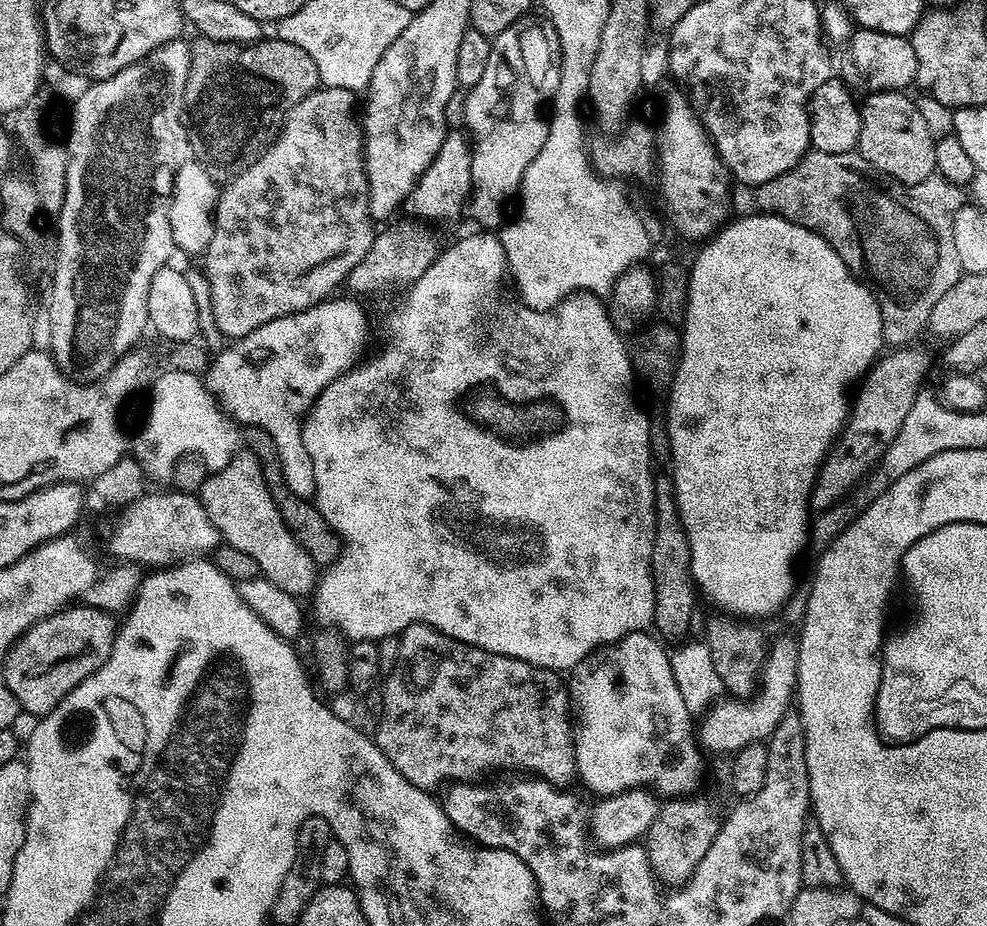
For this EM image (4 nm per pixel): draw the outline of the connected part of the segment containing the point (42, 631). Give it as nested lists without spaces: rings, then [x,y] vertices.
[[[69,606],[44,620],[39,620],[33,628],[25,630],[24,635],[13,644],[12,649],[6,654],[6,662],[2,666],[2,682],[18,698],[21,709],[29,712],[32,718],[45,716],[74,686],[81,684],[90,674],[94,674],[110,658],[110,650],[114,650],[118,624],[113,613],[103,612],[101,608],[87,606]]]

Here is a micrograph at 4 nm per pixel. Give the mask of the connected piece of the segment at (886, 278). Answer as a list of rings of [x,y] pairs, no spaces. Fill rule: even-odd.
[[[809,150],[804,153],[802,159],[798,161],[790,170],[786,170],[786,174],[782,174],[778,178],[770,178],[770,182],[762,182],[755,185],[756,204],[761,213],[771,214],[773,216],[781,216],[795,224],[801,224],[804,228],[810,228],[817,232],[818,235],[824,237],[824,241],[834,249],[842,258],[842,262],[846,262],[846,266],[852,271],[860,283],[865,284],[874,294],[874,298],[878,302],[878,310],[882,314],[882,330],[884,331],[884,342],[888,346],[908,346],[913,343],[912,340],[921,331],[925,331],[928,325],[928,318],[931,310],[937,305],[938,300],[942,298],[942,294],[946,290],[950,290],[952,286],[961,278],[962,269],[960,259],[958,258],[958,249],[954,247],[954,218],[958,214],[958,210],[963,208],[966,203],[964,197],[965,189],[959,184],[951,184],[946,178],[942,178],[939,174],[933,174],[922,182],[917,184],[909,184],[901,186],[895,182],[885,182],[877,176],[873,169],[868,167],[867,162],[859,151],[847,152],[846,154],[826,154]]]

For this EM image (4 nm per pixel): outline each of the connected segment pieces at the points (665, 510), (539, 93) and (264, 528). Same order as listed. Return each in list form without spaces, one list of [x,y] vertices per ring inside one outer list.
[[[657,475],[655,482],[654,546],[650,550],[650,566],[654,582],[654,618],[652,622],[655,631],[665,641],[680,642],[687,637],[684,635],[692,628],[692,619],[696,616],[698,589],[696,580],[692,577],[690,542],[686,538],[686,530],[682,526],[682,518],[678,514],[676,505],[676,489],[673,488],[672,481],[667,475]]]
[[[521,22],[502,30],[492,40],[490,62],[486,62],[486,74],[478,81],[478,86],[467,89],[464,100],[464,124],[468,127],[472,149],[472,190],[470,212],[484,230],[496,230],[505,223],[504,207],[508,199],[520,191],[520,183],[526,174],[526,166],[538,158],[542,142],[546,142],[548,120],[540,113],[540,107],[547,105],[560,81],[560,35],[547,23],[528,24]]]
[[[237,450],[232,455],[232,460],[222,466],[222,470],[211,473],[198,493],[200,504],[206,510],[206,518],[218,526],[218,534],[221,541],[227,547],[237,548],[250,558],[254,558],[257,573],[262,574],[263,579],[268,580],[278,590],[297,598],[311,597],[318,587],[318,565],[312,561],[312,556],[296,541],[296,535],[290,531],[284,516],[279,513],[278,506],[271,496],[267,480],[264,477],[263,466],[260,460],[249,450]]]

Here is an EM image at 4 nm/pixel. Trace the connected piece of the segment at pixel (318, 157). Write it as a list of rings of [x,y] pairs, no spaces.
[[[321,86],[311,92],[302,102],[298,102],[288,112],[284,126],[276,136],[276,141],[265,148],[261,156],[246,170],[242,170],[234,179],[227,181],[219,189],[213,222],[213,237],[203,253],[204,276],[208,279],[208,300],[212,303],[212,320],[216,328],[228,338],[249,336],[256,328],[266,326],[266,322],[277,320],[283,316],[292,316],[295,312],[304,312],[313,308],[333,295],[336,287],[347,281],[350,270],[366,258],[372,245],[374,221],[368,210],[368,175],[364,173],[364,134],[361,121],[358,119],[357,93],[345,88],[329,88]]]

